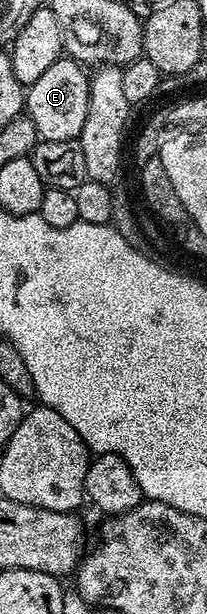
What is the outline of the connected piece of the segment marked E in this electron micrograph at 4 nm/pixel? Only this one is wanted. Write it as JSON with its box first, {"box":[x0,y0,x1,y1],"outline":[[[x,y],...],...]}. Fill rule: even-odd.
{"box":[25,58,89,142],"outline":[[[60,58],[37,78],[25,92],[25,115],[33,122],[39,140],[65,142],[78,140],[85,126],[85,114],[89,114],[89,72],[75,59]]]}

